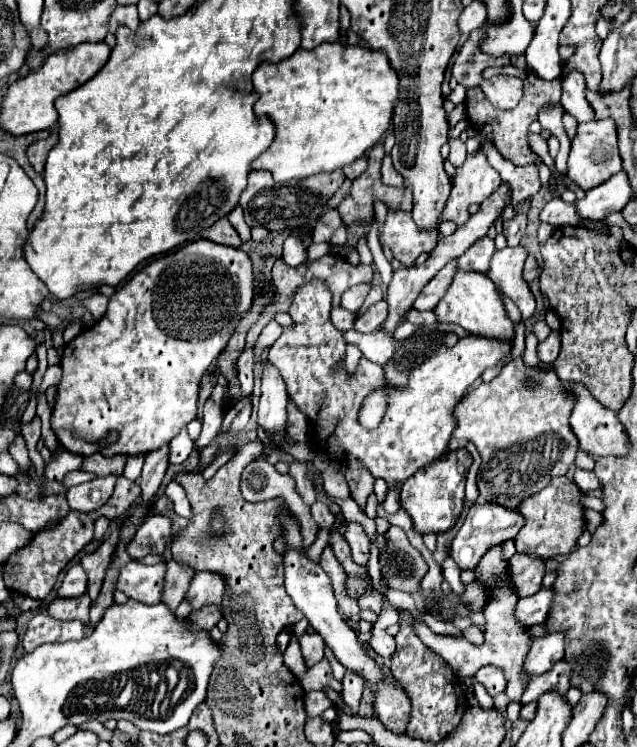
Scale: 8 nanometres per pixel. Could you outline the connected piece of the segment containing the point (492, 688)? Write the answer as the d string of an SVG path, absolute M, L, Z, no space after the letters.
M486 665L486 667L478 669L476 679L488 689L490 695L503 692L507 683L503 671L493 665Z

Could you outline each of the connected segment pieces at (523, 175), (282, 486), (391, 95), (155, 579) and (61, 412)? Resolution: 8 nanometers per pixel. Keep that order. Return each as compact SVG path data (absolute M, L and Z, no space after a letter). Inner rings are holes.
M484 143L484 153L488 155L490 165L500 173L500 177L510 185L512 191L512 201L510 205L516 207L520 201L530 199L532 195L538 193L540 189L540 177L538 177L538 165L530 163L524 167L516 167L510 161L506 161L500 151L496 151L496 147L492 147L492 143Z
M265 460L253 461L242 471L242 497L246 501L266 501L282 497L293 514L300 520L303 545L309 548L317 538L319 530L311 509L299 497L295 481L289 474L276 471L274 465Z
M322 43L318 45L316 49L296 49L296 53L290 57L290 59L282 59L278 63L262 63L254 75L252 75L252 87L254 91L260 95L256 105L254 105L254 111L258 117L268 117L272 123L274 123L274 129L276 129L276 135L274 135L274 141L272 145L252 161L252 169L268 169L274 173L274 179L276 183L284 183L284 181L290 181L290 179L304 179L304 177L310 177L310 175L316 175L320 171L334 171L334 169L340 169L344 165L350 165L354 159L362 157L368 149L372 149L380 139L382 135L386 133L390 121L392 121L392 107L398 99L398 75L392 71L390 63L388 63L388 57L382 53L382 51L372 51L372 49L364 49L364 47L352 47L352 45L342 45L342 43Z
M130 561L120 569L120 577L116 583L116 589L124 591L130 599L136 599L140 603L156 605L162 597L164 587L164 573L166 565L142 565L138 561Z
M198 239L194 243L184 245L182 249L168 253L164 257L154 259L152 263L148 263L146 267L142 267L132 279L128 279L112 297L108 303L108 311L106 315L96 321L90 329L86 329L86 333L80 333L76 339L72 339L70 343L66 343L64 351L62 351L62 379L58 383L58 393L56 393L56 405L52 409L52 431L58 437L58 443L76 455L88 457L92 453L96 453L98 447L98 439L106 437L108 431L118 431L120 439L114 445L108 445L102 449L104 457L114 457L114 455L144 455L150 451L156 451L158 447L170 443L178 431L188 425L192 419L196 419L196 401L198 401L198 385L202 375L206 373L206 369L210 367L210 363L224 351L224 347L228 345L230 335L236 329L236 323L240 321L240 315L246 313L252 305L252 263L250 257L242 251L242 249L234 249L234 247L224 247L218 243L212 243L208 239Z

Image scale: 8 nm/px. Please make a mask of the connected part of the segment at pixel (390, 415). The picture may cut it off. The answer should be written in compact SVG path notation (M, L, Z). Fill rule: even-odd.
M314 279L302 285L288 311L292 327L286 327L268 349L268 359L284 377L292 401L308 417L316 449L322 449L332 457L340 453L340 461L360 461L374 479L384 479L388 489L394 489L418 469L442 457L456 427L452 417L454 405L484 369L494 367L502 357L510 355L512 347L502 341L470 335L460 339L452 349L434 347L428 351L424 361L410 371L406 387L388 387L384 365L372 363L366 357L360 357L352 375L346 371L346 341L342 331L332 325L330 309L332 293L324 281ZM378 389L388 391L388 411L380 425L368 431L358 423L358 413L364 399Z

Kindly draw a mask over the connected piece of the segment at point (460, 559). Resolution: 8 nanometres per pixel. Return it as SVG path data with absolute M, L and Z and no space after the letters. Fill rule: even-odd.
M474 503L466 515L464 525L460 527L460 531L456 533L452 547L450 547L450 557L454 559L454 563L458 565L460 571L464 569L476 569L476 563L480 563L480 559L484 557L484 551L488 551L490 547L502 545L508 539L514 539L518 535L518 531L522 529L524 519L518 511L510 511L504 507L498 507L494 503Z

